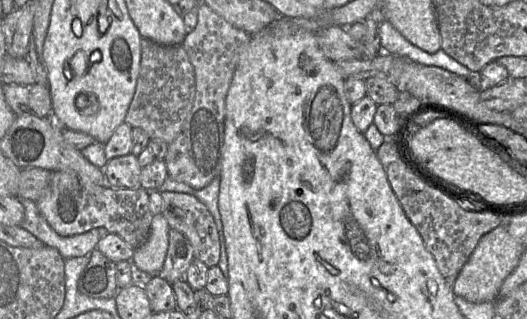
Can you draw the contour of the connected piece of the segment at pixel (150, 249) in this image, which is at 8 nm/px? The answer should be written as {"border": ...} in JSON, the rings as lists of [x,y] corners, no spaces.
{"border":[[[162,213],[153,215],[149,237],[134,250],[131,259],[139,269],[151,275],[161,272],[169,245],[169,230]]]}

